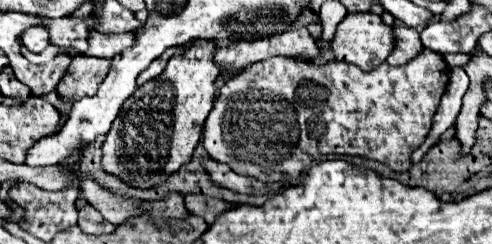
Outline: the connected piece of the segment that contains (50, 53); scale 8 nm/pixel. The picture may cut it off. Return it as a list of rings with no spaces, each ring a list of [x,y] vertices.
[[[20,38],[18,39],[18,42],[20,44],[21,51],[24,57],[34,64],[46,63],[48,61],[54,60],[59,50],[57,46],[50,44],[45,49],[45,51],[41,52],[40,54],[36,54],[33,52],[29,52]]]

